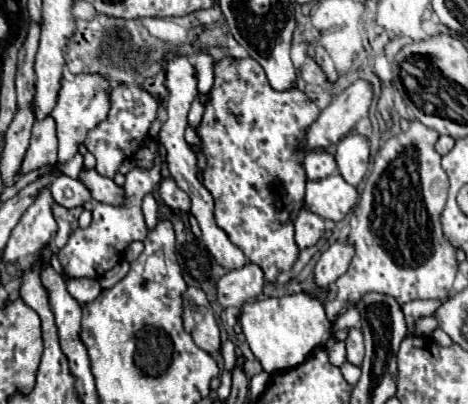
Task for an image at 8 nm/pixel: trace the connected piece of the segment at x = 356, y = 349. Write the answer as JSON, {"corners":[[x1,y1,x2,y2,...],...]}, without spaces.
{"corners":[[353,328,345,340,347,344,347,362,361,366,363,364,363,334,361,330]]}

